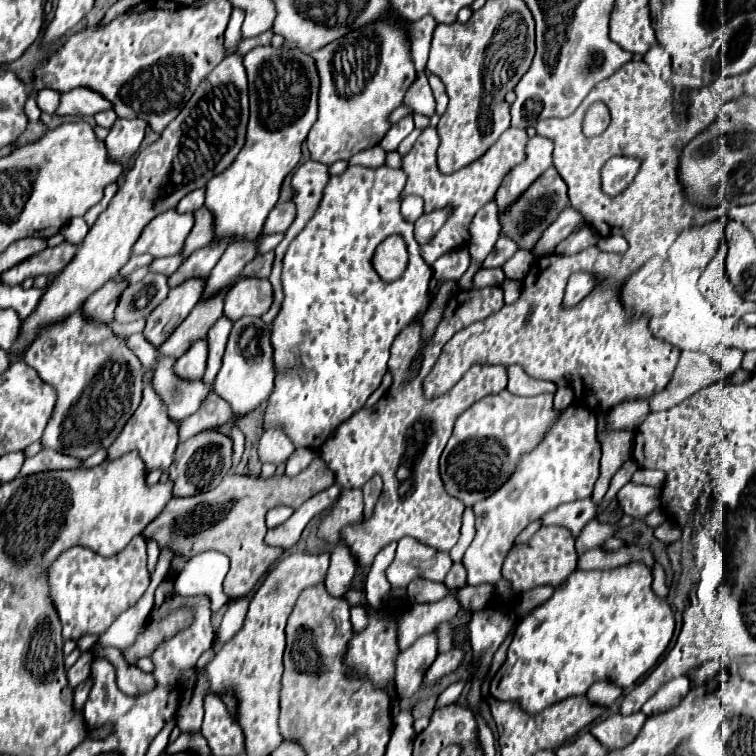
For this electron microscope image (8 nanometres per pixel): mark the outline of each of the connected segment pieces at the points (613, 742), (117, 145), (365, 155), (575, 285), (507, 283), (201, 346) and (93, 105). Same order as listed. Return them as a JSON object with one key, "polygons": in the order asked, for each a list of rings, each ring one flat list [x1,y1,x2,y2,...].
{"polygons":[[[642,712,622,716,614,714,606,720,600,720,590,726,590,734,596,736,602,744,606,744,608,750,620,750,626,748,640,732,640,726,646,722,646,716]],[[118,118,112,124,110,134,106,136,106,148,112,160,116,162,120,160,128,170,128,160,138,152,144,140,144,130,146,130,146,122,140,118,134,118,134,120]],[[380,146,360,152,348,160,348,166,364,166,364,168,380,168,384,164,386,164,386,152]],[[576,272,570,276,568,286,566,286,566,294,562,300,564,308,572,308,578,304,578,300,584,300,596,286,600,284,600,280,590,274,590,272]],[[504,280,502,290,504,290,506,304,514,304,520,298,520,284,516,284,516,280]],[[202,338,202,340,194,342,184,356,178,358,176,374,186,380,202,378,204,368,206,368,206,358,208,358,208,340]],[[76,88,60,96,60,104,54,114,58,116,94,116,102,110,112,108,112,104,98,92,88,88]]]}

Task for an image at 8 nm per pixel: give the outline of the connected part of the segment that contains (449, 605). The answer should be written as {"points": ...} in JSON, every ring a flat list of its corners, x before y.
{"points":[[454,596,442,598,440,602,412,604,410,608,406,608,398,620,396,640,400,644,400,650,406,650,416,638,432,632,442,622,452,620,452,616,456,616,458,610,460,610,460,604]]}

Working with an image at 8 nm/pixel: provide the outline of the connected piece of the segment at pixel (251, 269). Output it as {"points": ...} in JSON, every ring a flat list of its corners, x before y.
{"points":[[274,252,260,254,260,258,256,256,252,262,246,264,246,268,240,272,240,278,248,278,248,276,268,278,272,272,272,262,274,262]]}

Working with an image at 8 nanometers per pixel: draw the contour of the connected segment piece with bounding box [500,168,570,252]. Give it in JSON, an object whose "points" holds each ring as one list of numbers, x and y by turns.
{"points":[[548,168,526,192,522,192,514,204,510,204,508,208,504,208,500,212,500,224,502,224,502,232,514,240,518,244,520,250,528,250,532,252,532,244,536,244,536,240,540,240,540,232,544,232,544,228,548,228,548,224,552,224,552,220,556,220,556,216,570,204,568,200,568,188,566,182,562,180,562,176,554,170]]}

